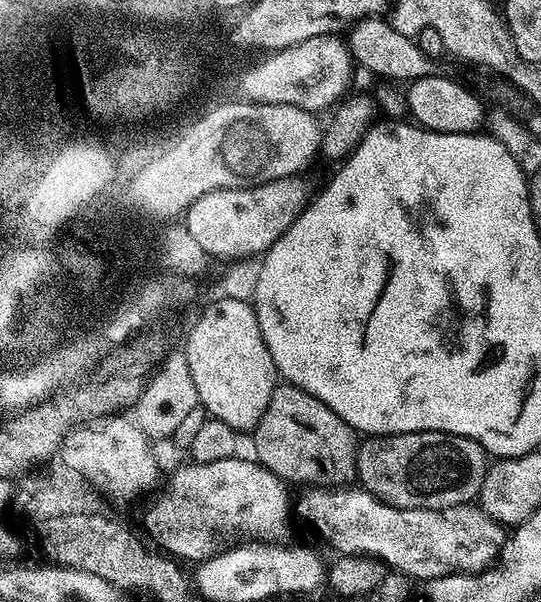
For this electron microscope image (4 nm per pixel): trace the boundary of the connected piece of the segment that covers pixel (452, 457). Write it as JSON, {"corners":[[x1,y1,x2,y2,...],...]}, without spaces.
{"corners":[[437,430,368,436,356,452,359,485,400,509,444,509,471,503,479,495,489,465,486,451,474,439]]}

